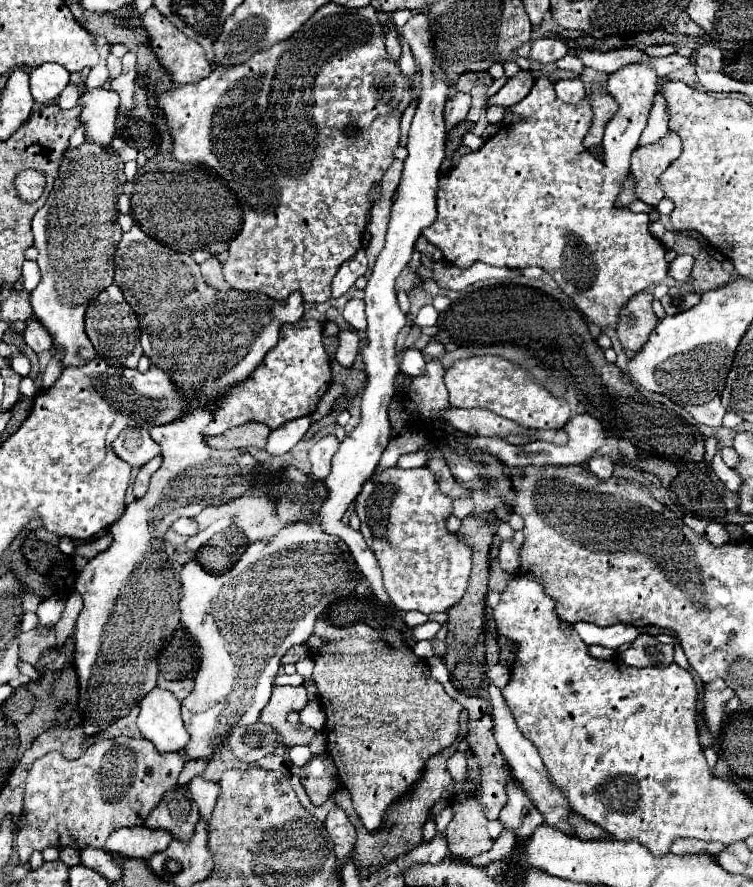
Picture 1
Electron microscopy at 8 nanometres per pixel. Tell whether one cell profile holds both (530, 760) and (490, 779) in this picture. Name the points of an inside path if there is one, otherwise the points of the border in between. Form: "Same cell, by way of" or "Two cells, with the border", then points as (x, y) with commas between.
Two cells, with the border (490, 711), (494, 724), (492, 731), (495, 740), (507, 764), (512, 768), (513, 780)

